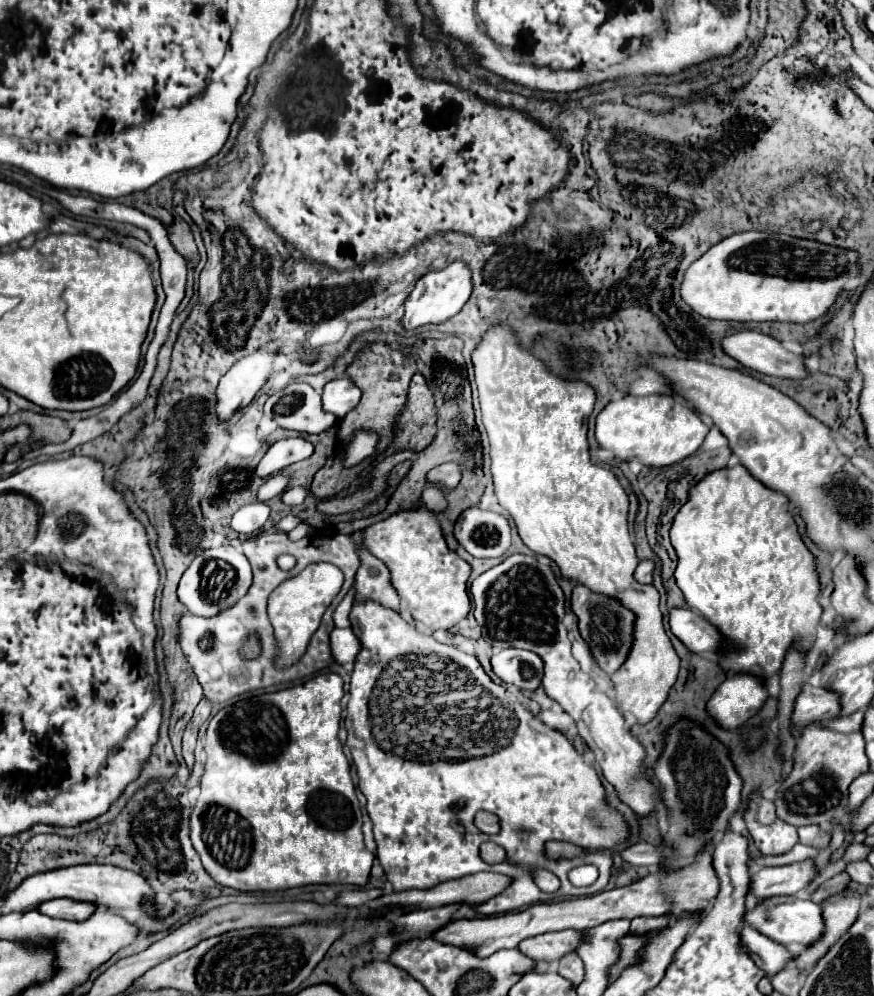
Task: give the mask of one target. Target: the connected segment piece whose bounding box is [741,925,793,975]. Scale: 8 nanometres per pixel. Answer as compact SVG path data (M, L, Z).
M747 925L741 929L741 945L745 947L745 951L749 951L757 967L763 969L767 975L781 971L783 965L793 957L781 943L761 935L759 931Z

